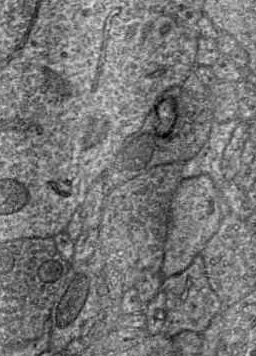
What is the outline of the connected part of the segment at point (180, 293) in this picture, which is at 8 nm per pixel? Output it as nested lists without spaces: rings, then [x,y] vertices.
[[[197,255],[184,272],[166,277],[157,295],[147,303],[144,311],[146,316],[146,330],[150,335],[162,334],[172,339],[183,331],[194,331],[201,334],[208,327],[211,319],[215,315],[222,313],[224,308],[217,294],[209,284],[202,257]]]

